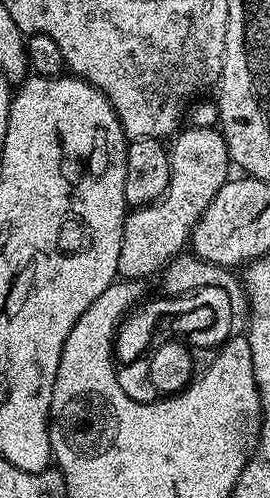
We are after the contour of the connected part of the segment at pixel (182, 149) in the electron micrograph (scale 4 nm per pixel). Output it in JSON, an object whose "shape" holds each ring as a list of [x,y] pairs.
{"shape":[[[191,125],[181,129],[171,139],[168,159],[170,184],[166,192],[148,206],[135,207],[124,219],[122,248],[118,252],[118,275],[121,279],[141,280],[151,274],[159,275],[169,260],[189,245],[192,230],[202,212],[210,208],[210,200],[214,200],[224,183],[229,181],[228,145],[216,126]]]}

